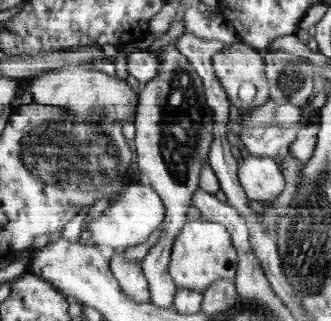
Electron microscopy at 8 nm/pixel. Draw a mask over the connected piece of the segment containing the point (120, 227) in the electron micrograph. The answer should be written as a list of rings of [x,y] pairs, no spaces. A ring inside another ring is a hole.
[[[135,184],[127,188],[127,194],[121,196],[115,206],[109,206],[107,212],[91,224],[91,234],[97,246],[109,246],[117,252],[127,252],[129,248],[145,244],[153,232],[163,228],[167,220],[167,204],[163,202],[163,196],[155,192],[151,184]]]

